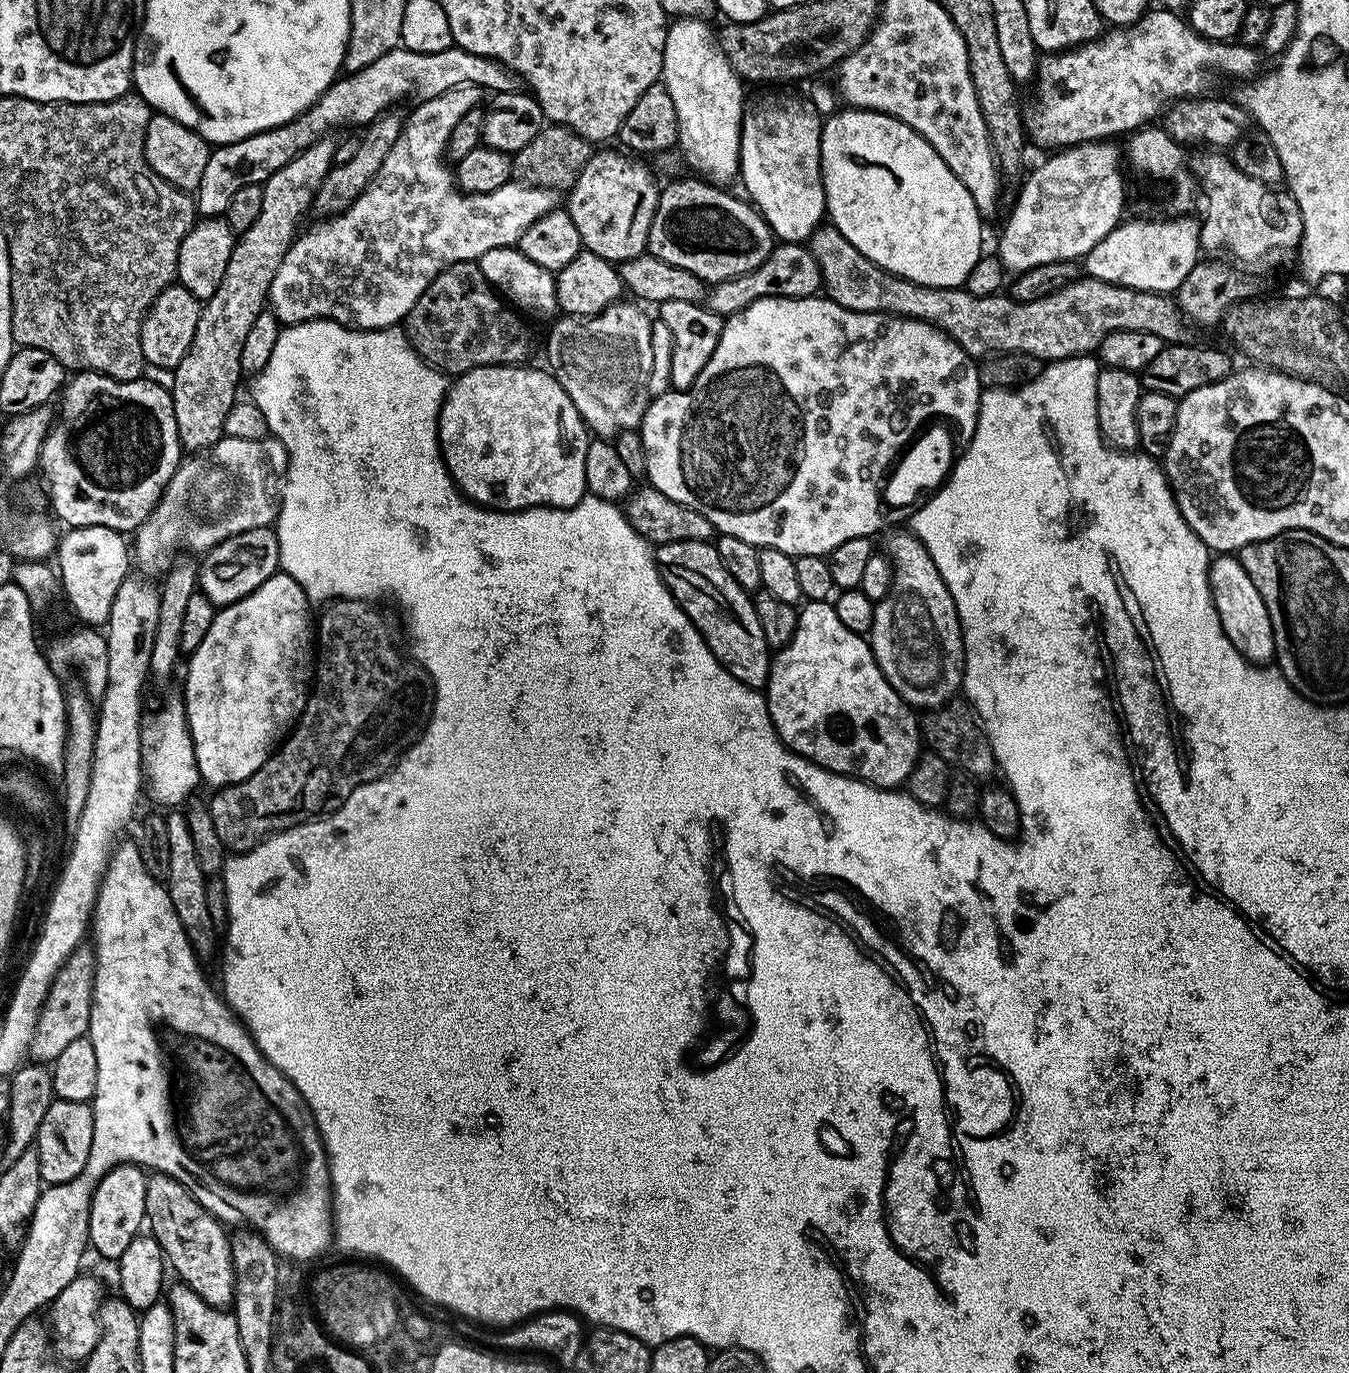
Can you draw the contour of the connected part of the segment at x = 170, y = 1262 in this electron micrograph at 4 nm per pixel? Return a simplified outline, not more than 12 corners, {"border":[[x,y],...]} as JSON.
{"border":[[148,1176],[144,1215],[202,1302],[236,1298],[225,1225],[182,1182]]}

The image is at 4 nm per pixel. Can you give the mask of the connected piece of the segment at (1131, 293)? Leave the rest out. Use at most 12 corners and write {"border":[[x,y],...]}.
{"border":[[830,222],[806,247],[827,299],[942,329],[973,358],[1095,353],[1106,334],[1185,339],[1171,295],[1077,278],[1023,304],[931,288]]}

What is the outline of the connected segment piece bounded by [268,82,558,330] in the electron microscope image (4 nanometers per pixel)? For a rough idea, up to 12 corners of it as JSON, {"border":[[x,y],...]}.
{"border":[[474,82],[419,101],[349,208],[292,241],[281,325],[391,328],[441,270],[558,207],[462,192]]}

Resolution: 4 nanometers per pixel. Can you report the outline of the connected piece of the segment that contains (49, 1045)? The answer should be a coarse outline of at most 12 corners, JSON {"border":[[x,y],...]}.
{"border":[[76,948],[52,979],[28,1047],[51,1062],[88,1035],[96,953]]}

